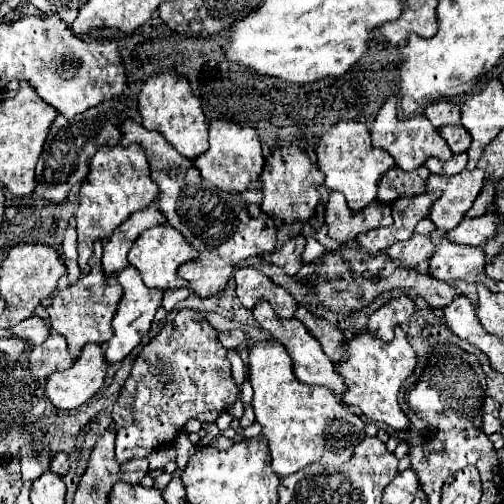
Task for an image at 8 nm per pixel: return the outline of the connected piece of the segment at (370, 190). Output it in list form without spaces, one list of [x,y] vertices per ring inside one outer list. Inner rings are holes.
[[[340,120],[332,124],[330,130],[318,142],[316,158],[318,158],[318,168],[324,174],[324,186],[342,192],[352,210],[362,210],[376,198],[378,180],[388,168],[394,166],[392,156],[384,152],[384,148],[372,146],[366,124],[356,120]]]

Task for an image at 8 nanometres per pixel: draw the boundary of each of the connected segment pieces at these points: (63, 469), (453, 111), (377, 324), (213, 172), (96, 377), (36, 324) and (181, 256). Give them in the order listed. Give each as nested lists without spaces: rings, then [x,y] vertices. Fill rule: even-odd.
[[[58,452],[52,460],[50,460],[50,470],[64,476],[68,472],[68,456],[64,452]]]
[[[436,102],[426,108],[426,116],[434,128],[442,128],[446,124],[460,124],[460,108],[452,102]]]
[[[402,294],[398,298],[392,298],[370,316],[368,330],[382,340],[392,340],[394,326],[408,322],[412,310],[414,310],[414,300],[410,296]]]
[[[214,118],[210,122],[210,148],[194,160],[196,168],[204,180],[216,184],[224,192],[242,192],[250,186],[250,180],[256,180],[264,168],[262,144],[258,130],[250,126],[240,126],[228,118]]]
[[[86,344],[78,360],[64,372],[46,380],[46,394],[56,408],[78,408],[88,402],[104,384],[106,360],[100,344]]]
[[[30,316],[28,320],[16,324],[12,328],[12,334],[28,340],[32,346],[38,346],[46,340],[46,336],[50,336],[50,328],[44,324],[44,320],[40,316]]]
[[[162,224],[156,228],[150,228],[146,232],[142,232],[142,236],[134,242],[134,246],[130,248],[128,254],[128,262],[138,268],[138,272],[142,274],[142,280],[148,288],[180,288],[186,287],[188,283],[185,280],[177,279],[172,282],[172,276],[176,276],[176,270],[180,264],[194,260],[198,256],[198,250],[190,246],[190,242],[184,238],[182,232],[178,232],[176,228],[172,228],[170,224]]]

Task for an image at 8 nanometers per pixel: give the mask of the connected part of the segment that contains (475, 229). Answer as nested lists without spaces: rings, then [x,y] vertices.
[[[486,212],[478,218],[464,218],[452,232],[446,232],[446,238],[458,244],[468,246],[484,246],[484,240],[496,232],[496,224],[500,224],[500,216],[496,212]]]

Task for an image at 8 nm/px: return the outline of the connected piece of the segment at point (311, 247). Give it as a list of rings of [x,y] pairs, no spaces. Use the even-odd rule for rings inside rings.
[[[308,238],[308,244],[306,244],[306,250],[304,250],[304,264],[308,264],[310,260],[322,256],[326,252],[326,248],[316,240],[316,238]]]

